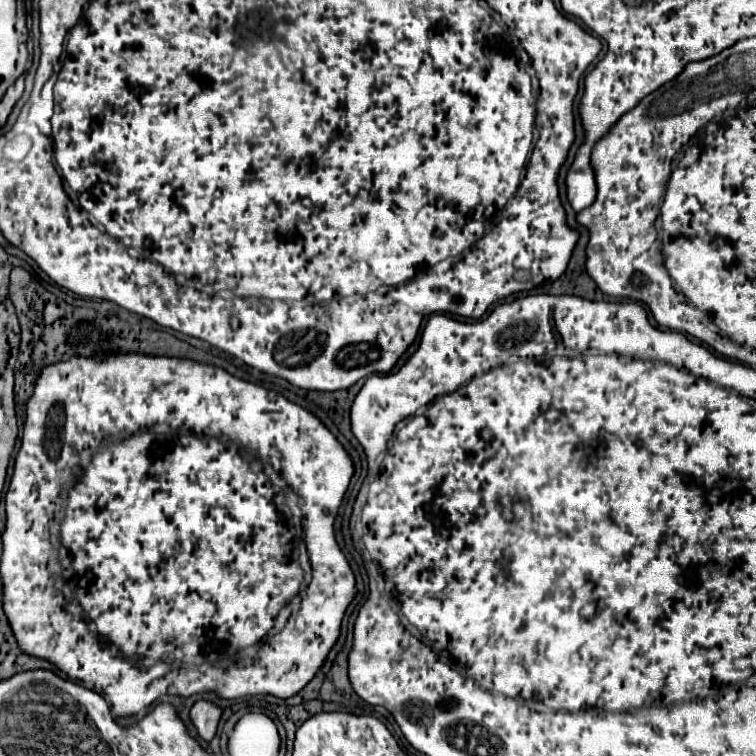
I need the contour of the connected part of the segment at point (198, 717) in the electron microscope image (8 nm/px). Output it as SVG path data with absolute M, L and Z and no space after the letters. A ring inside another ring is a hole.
M197 701L191 709L191 723L197 729L197 735L207 743L215 737L219 719L221 719L221 709L209 701Z

